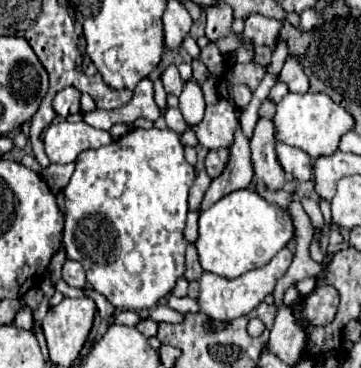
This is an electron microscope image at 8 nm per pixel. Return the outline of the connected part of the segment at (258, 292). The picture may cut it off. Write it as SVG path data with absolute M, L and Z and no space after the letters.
M284 247L268 265L264 265L260 269L252 269L236 279L224 279L224 277L218 277L218 275L206 271L200 277L200 295L198 295L200 313L208 315L210 319L222 319L222 321L232 321L236 317L250 313L254 307L258 307L264 301L264 297L268 293L274 291L276 281L288 271L290 263L292 263L292 253L290 253L290 249Z

